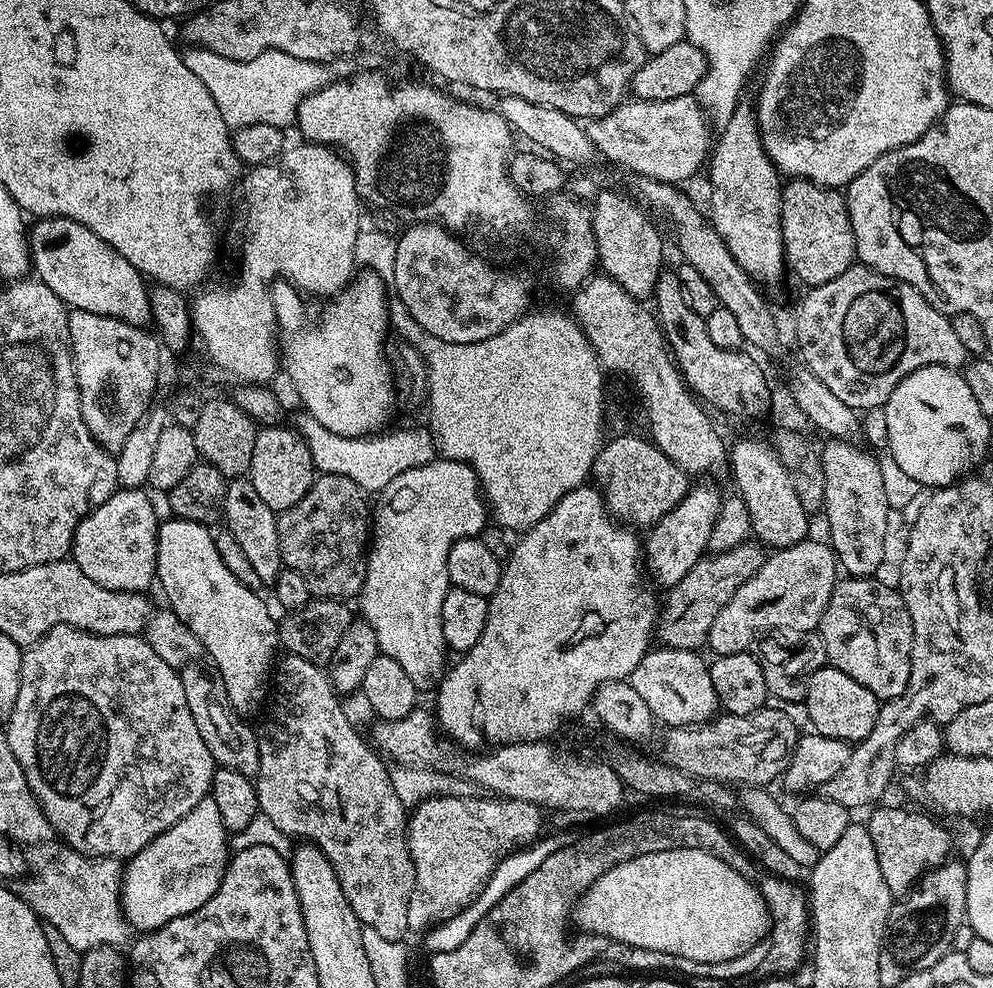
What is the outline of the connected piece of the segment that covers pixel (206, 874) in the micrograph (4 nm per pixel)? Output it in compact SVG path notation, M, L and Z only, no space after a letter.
M205 798L170 830L158 834L123 865L120 905L137 933L155 932L174 918L191 916L218 890L230 859L230 833L218 814L218 806Z

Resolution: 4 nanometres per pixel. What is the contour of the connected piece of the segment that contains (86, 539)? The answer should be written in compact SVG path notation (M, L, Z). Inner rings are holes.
M120 488L110 498L106 498L106 502L95 505L92 511L80 520L80 525L76 528L76 533L72 539L72 550L70 559L76 563L82 570L82 574L86 574L86 578L94 578L94 582L98 582L98 586L106 586L106 590L122 590L123 592L143 592L149 591L148 587L153 587L156 580L156 555L158 554L158 538L156 537L156 529L158 527L158 519L156 520L156 508L152 505L152 500L147 496L144 488Z

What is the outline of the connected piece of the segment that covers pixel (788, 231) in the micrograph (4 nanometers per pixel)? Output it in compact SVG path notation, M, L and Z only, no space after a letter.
M792 178L782 187L782 206L780 207L782 238L784 239L784 258L786 268L808 288L817 288L830 278L838 278L846 269L851 268L856 260L856 243L854 230L850 226L847 199L837 189L823 188L812 180Z

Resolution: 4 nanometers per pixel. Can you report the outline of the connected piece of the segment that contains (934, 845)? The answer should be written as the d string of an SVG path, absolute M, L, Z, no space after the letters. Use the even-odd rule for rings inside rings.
M908 808L871 809L872 817L866 820L870 838L874 841L874 854L878 854L878 866L886 886L890 886L893 897L900 898L913 891L916 881L933 868L939 868L949 859L952 836L939 824L935 815L927 811L911 812Z

